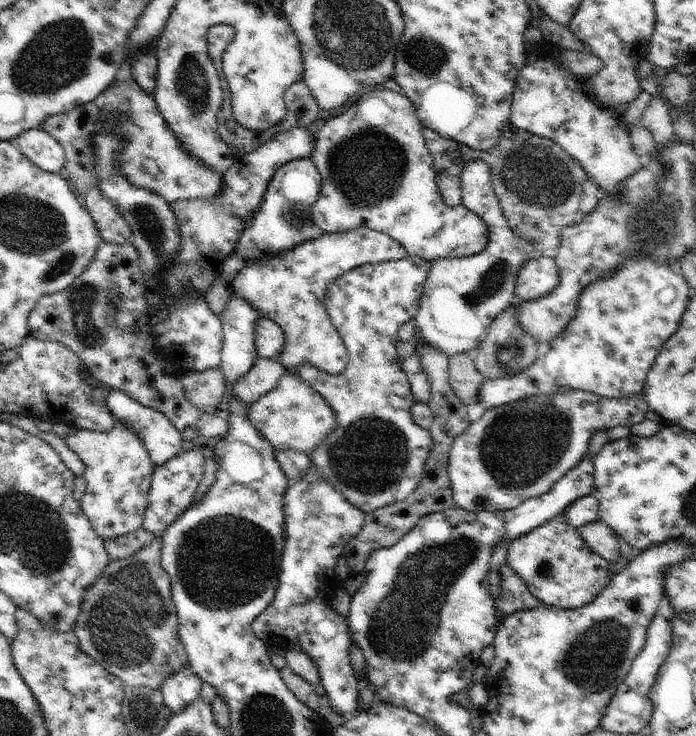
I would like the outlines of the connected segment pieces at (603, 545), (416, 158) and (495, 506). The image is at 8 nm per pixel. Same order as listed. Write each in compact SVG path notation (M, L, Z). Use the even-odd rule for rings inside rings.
M597 520L592 524L584 524L578 528L582 540L586 542L588 548L591 548L596 554L599 554L607 562L620 560L620 542L619 536L614 534L611 528L608 528L604 522Z
M391 89L364 93L345 112L322 126L310 156L321 176L320 196L308 214L318 229L323 233L360 227L380 231L399 242L408 255L427 261L462 258L482 252L488 244L488 226L465 206L449 207L442 200L434 172L434 156L424 140L423 127L414 103L406 95Z
M584 390L540 394L539 402L510 402L487 410L454 442L448 454L448 478L454 507L472 512L518 508L530 498L548 494L584 458L594 434L642 422L649 406L644 392L624 398L602 398Z

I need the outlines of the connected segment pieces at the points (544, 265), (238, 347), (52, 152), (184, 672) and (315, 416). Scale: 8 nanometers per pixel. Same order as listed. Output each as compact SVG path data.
M552 257L531 258L518 270L514 294L521 301L536 300L548 296L558 282L558 267Z
M230 289L230 300L221 314L224 346L219 368L226 382L234 385L248 374L259 358L254 346L254 328L260 314Z
M30 129L15 139L19 150L38 168L52 173L60 172L66 162L62 145L42 129Z
M186 664L160 684L163 704L170 708L171 714L180 714L190 702L199 697L200 688L202 680L190 668L190 664Z
M286 373L278 386L250 404L248 420L254 422L256 430L272 444L274 450L295 450L309 454L334 428L336 414L326 400L298 374Z

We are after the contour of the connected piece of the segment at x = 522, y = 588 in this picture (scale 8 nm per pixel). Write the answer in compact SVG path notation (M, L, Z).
M502 564L498 568L498 574L500 574L502 592L494 600L496 600L495 607L501 610L503 616L540 606L542 602L528 590L526 584L520 580L520 576L508 564Z

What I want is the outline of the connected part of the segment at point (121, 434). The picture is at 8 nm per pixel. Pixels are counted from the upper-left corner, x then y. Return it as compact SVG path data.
M118 420L114 423L114 428L104 434L70 426L70 432L62 439L86 465L83 476L88 486L81 500L81 508L94 532L105 541L140 527L144 520L155 464L136 432Z

